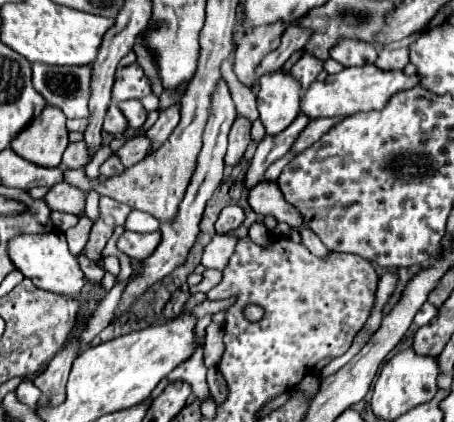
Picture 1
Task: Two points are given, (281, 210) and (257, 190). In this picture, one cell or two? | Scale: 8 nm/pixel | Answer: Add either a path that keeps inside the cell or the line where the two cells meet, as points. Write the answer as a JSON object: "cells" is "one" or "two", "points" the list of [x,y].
{"cells":"one","points":[[273,195]]}

